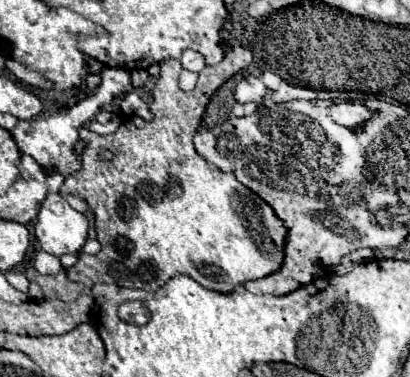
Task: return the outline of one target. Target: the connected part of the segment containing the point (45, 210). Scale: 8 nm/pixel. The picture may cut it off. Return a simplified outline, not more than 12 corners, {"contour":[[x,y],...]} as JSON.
{"contour":[[48,192],[34,234],[52,256],[78,254],[88,220]]}

